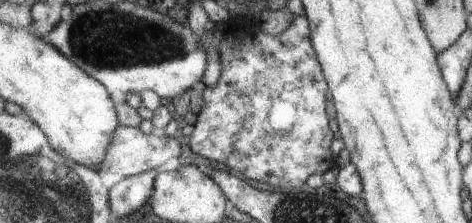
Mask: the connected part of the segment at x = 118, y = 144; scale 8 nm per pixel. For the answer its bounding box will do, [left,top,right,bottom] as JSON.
[98,126,183,179]

